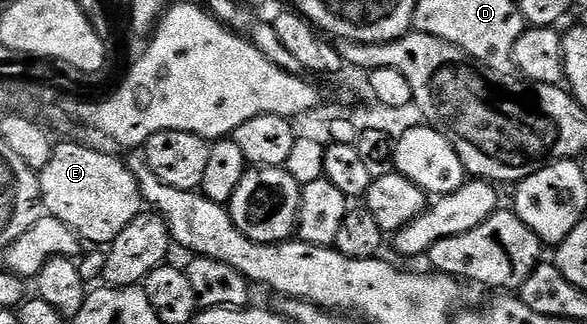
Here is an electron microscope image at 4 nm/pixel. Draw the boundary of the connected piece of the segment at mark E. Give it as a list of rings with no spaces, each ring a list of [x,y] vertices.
[[[69,141],[66,145],[54,144],[53,154],[39,171],[41,183],[41,204],[50,217],[59,219],[75,231],[82,242],[93,247],[109,247],[117,236],[133,219],[143,212],[141,188],[130,171],[128,164],[109,153],[100,153],[97,149],[88,149],[85,145],[76,145]]]

